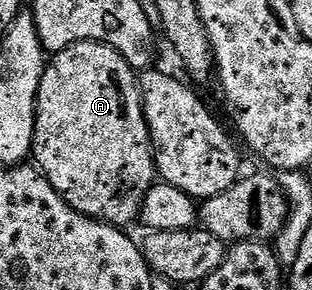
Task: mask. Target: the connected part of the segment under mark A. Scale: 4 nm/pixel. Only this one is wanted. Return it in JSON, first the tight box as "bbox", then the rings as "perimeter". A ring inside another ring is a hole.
{"bbox":[31,40,157,226],"perimeter":[[[83,40],[79,44],[70,44],[65,50],[54,53],[46,61],[39,87],[39,97],[35,103],[35,137],[31,143],[31,151],[34,163],[47,177],[53,190],[57,190],[59,197],[82,216],[89,216],[92,220],[102,220],[105,224],[116,226],[127,226],[123,224],[136,223],[139,220],[145,194],[157,180],[155,154],[151,147],[151,132],[147,129],[147,119],[143,113],[143,93],[139,90],[139,76],[136,69],[131,67],[130,62],[116,48],[110,48],[107,44],[99,44],[96,40]]]}

